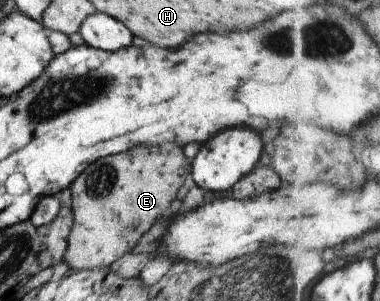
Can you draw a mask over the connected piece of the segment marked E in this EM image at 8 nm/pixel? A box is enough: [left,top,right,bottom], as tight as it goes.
[64,144,192,271]

